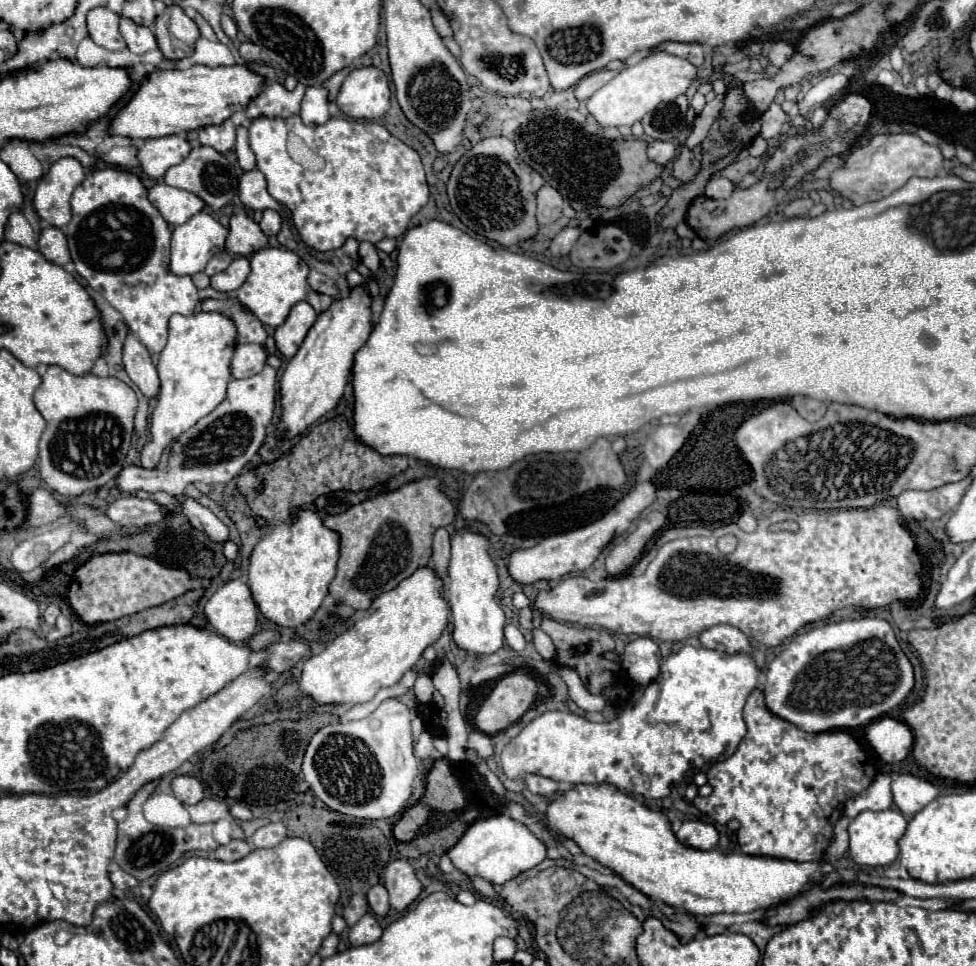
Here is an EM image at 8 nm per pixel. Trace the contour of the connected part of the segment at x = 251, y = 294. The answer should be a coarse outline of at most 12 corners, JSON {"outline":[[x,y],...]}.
{"outline":[[263,248],[235,292],[211,286],[199,298],[243,302],[277,328],[307,296],[299,254]]}

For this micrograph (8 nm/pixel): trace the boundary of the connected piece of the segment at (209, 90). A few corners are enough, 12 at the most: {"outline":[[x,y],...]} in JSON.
{"outline":[[247,64],[151,74],[109,132],[161,138],[243,112]]}

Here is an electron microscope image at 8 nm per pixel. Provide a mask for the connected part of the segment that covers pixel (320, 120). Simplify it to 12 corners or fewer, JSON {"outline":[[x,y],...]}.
{"outline":[[309,86],[301,104],[307,126],[329,120],[329,92]]}

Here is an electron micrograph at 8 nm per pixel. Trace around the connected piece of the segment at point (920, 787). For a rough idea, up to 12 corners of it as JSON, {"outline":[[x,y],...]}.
{"outline":[[893,774],[893,802],[915,814],[937,798],[937,788],[911,774]]}

